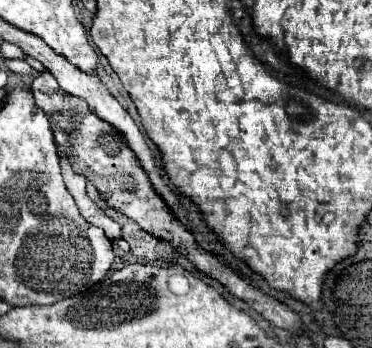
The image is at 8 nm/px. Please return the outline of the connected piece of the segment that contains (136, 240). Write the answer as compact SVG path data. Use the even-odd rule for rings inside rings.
M91 182L87 184L87 196L89 196L109 218L113 218L113 220L121 226L121 236L129 242L131 254L133 254L135 258L145 258L145 260L149 260L149 262L155 262L155 260L165 260L165 258L169 258L169 256L175 252L175 248L173 248L169 242L159 240L159 238L143 232L133 220L129 220L127 216L115 212L113 208L109 208L109 206L99 198L99 192L95 190L95 186L93 186Z

